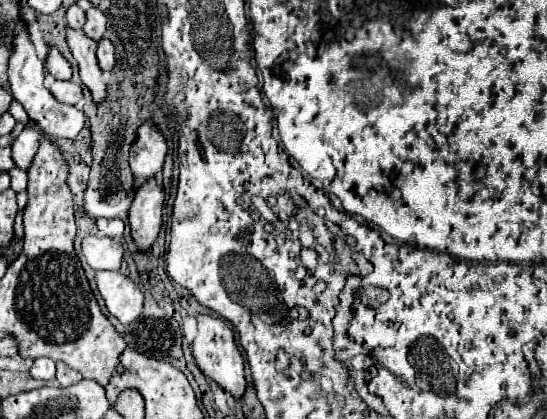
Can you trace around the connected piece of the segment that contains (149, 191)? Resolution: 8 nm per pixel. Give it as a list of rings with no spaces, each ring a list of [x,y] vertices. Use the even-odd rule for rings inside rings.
[[[156,179],[140,185],[136,189],[134,201],[128,209],[128,223],[130,235],[138,247],[138,251],[148,251],[154,241],[158,239],[162,227],[162,205],[164,205],[164,191]]]

